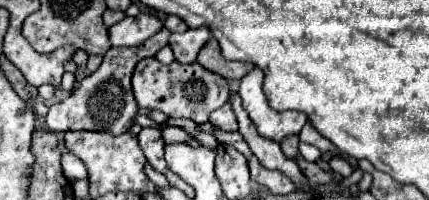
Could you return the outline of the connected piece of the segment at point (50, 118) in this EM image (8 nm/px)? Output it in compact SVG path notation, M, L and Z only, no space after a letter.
M162 28L158 34L148 38L144 44L130 46L130 48L110 48L104 54L102 66L82 78L70 96L58 104L52 104L46 116L46 128L52 132L68 132L68 130L94 130L94 132L110 132L110 134L122 134L128 132L134 124L134 118L138 114L138 104L132 94L132 72L134 66L148 56L154 56L162 46L168 44L170 30Z

